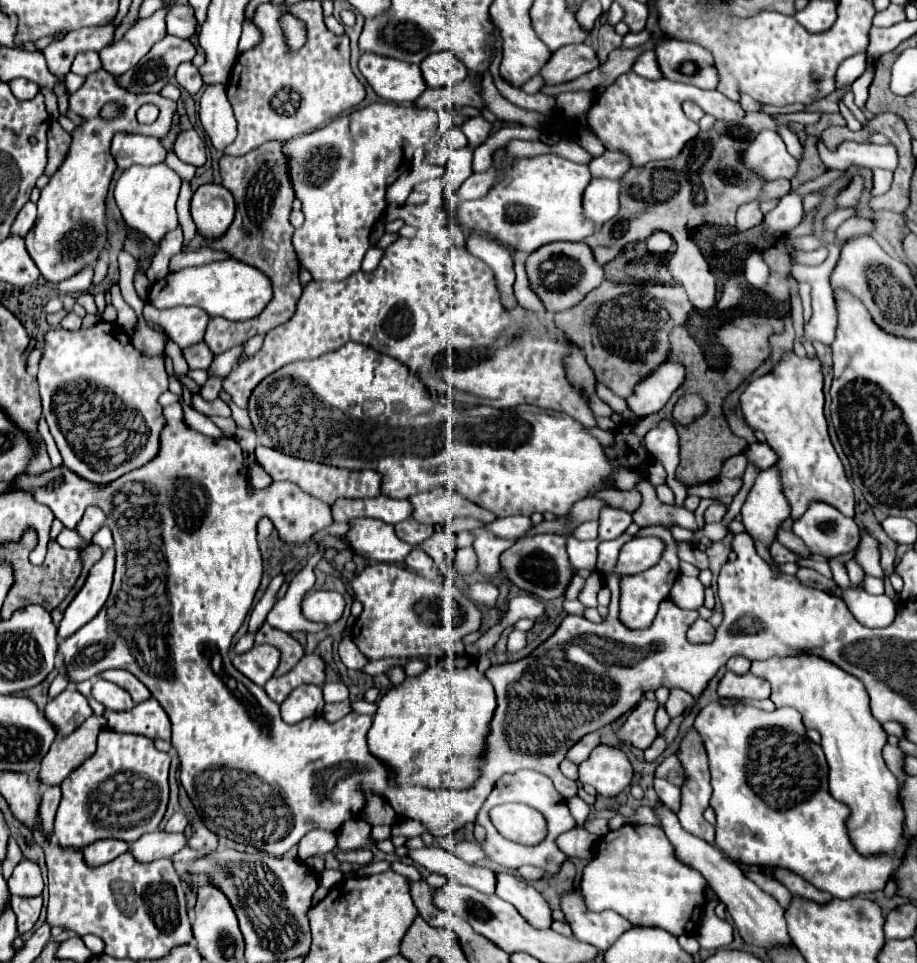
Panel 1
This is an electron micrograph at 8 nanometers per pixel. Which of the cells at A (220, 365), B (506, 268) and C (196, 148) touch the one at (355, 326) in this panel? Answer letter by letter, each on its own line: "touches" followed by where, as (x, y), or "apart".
A: touches (235, 368)
B: touches (494, 280)
C: apart

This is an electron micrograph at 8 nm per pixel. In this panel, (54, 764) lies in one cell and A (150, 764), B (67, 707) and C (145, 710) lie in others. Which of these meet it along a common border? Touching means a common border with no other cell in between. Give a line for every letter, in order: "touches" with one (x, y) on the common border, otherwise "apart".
A: touches (87, 758)
B: touches (76, 727)
C: touches (106, 721)

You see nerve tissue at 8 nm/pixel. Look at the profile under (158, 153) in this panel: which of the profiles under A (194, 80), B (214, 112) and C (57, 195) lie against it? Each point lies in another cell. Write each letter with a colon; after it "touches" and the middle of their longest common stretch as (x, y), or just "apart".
A: apart
B: apart
C: touches (127, 133)

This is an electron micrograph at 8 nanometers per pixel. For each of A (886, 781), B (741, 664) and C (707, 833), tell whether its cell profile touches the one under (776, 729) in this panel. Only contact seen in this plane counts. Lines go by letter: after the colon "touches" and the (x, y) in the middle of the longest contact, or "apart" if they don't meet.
A: touches (848, 808)
B: apart
C: touches (707, 762)

